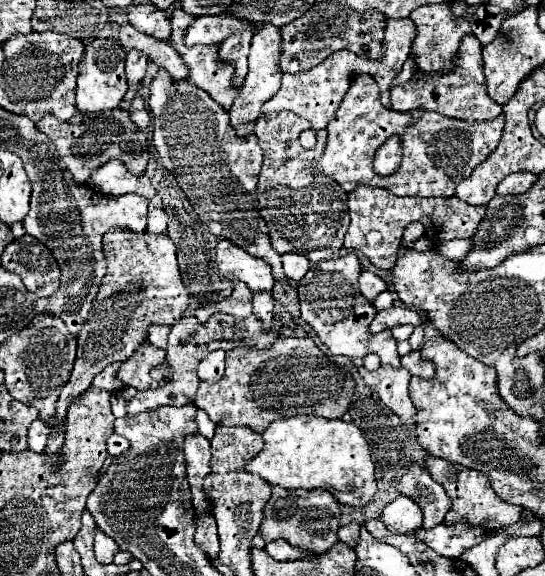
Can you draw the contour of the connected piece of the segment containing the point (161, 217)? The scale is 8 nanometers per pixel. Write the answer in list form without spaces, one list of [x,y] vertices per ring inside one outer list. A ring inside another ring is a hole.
[[[153,196],[149,200],[149,220],[147,220],[147,232],[167,232],[167,216],[163,212],[163,202],[159,196]]]

